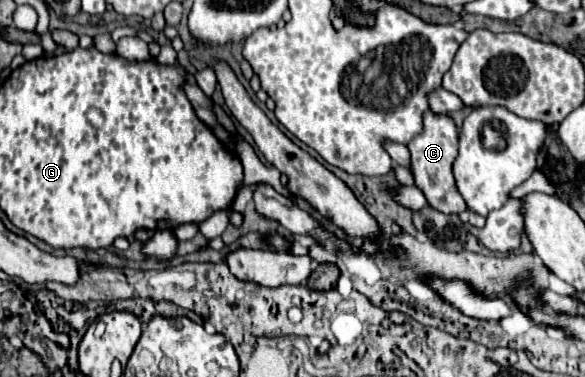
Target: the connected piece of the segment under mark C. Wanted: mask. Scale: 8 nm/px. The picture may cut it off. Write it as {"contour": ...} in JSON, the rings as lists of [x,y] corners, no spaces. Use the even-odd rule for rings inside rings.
{"contour":[[[428,110],[424,114],[424,130],[410,142],[410,156],[414,186],[422,190],[428,204],[444,214],[462,214],[466,210],[466,202],[460,196],[452,174],[452,166],[458,156],[458,132],[454,120],[450,116],[438,116]]]}

